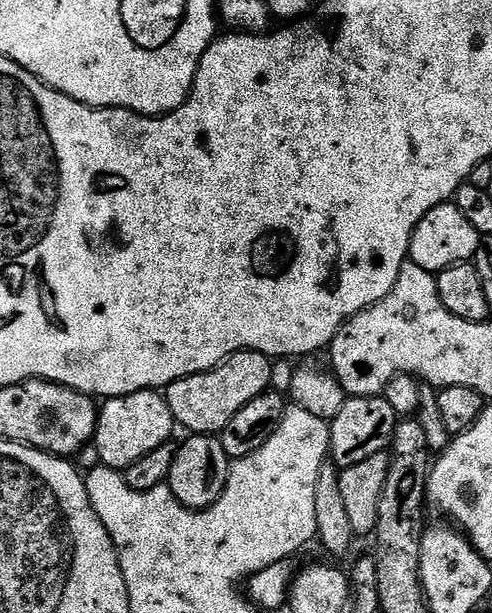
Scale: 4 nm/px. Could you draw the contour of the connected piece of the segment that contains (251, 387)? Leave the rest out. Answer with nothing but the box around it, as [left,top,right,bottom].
[165,351,272,436]

